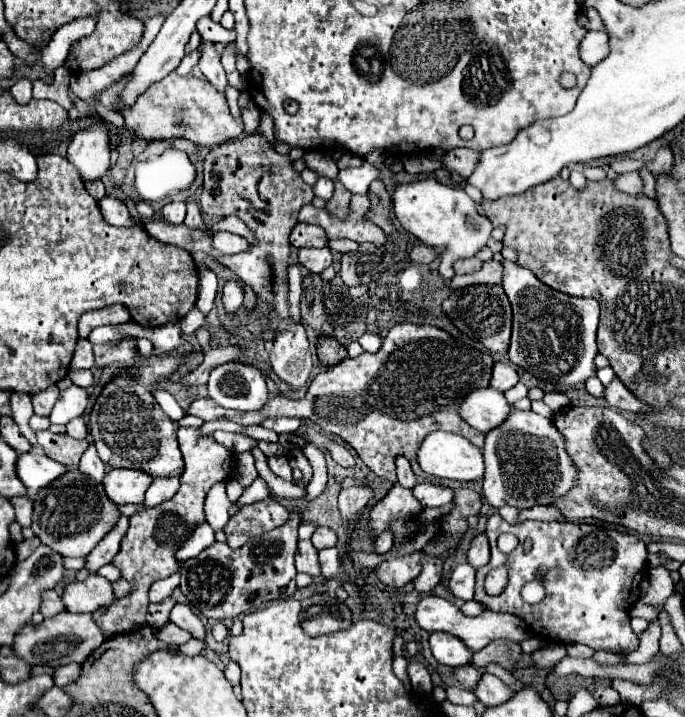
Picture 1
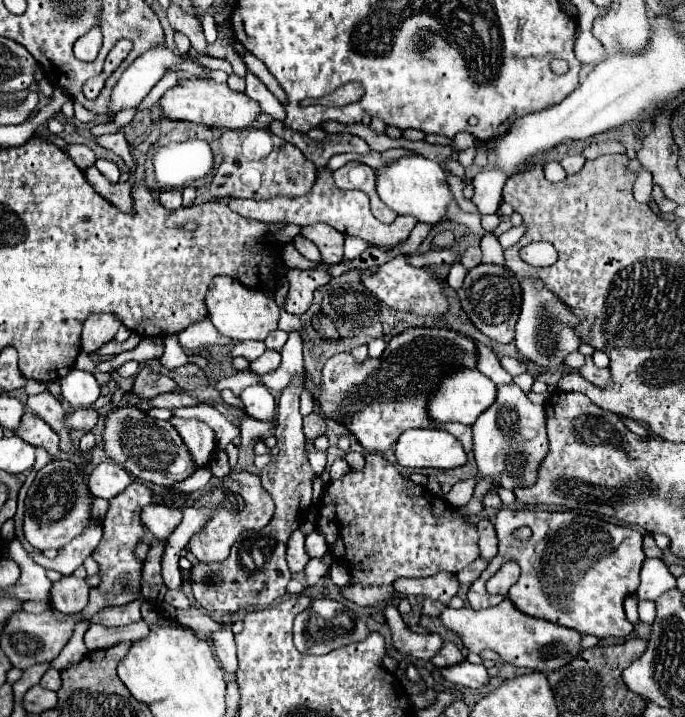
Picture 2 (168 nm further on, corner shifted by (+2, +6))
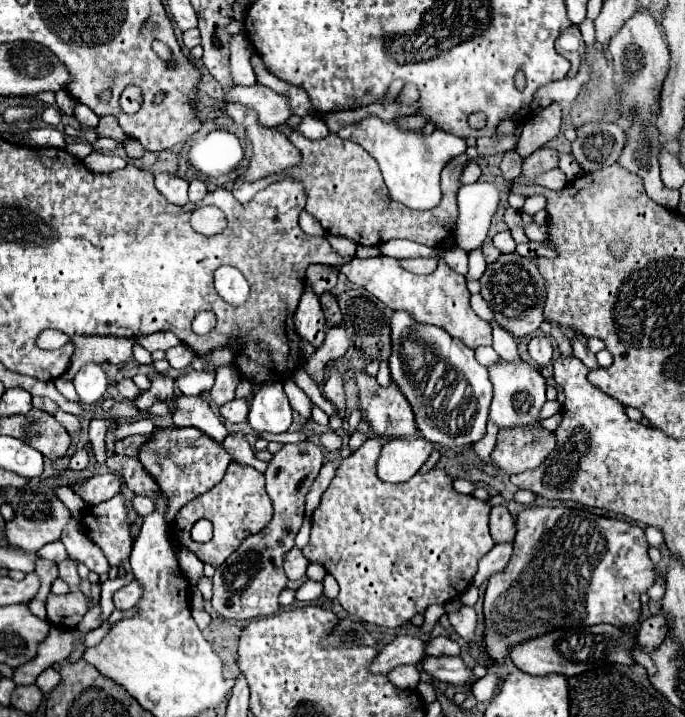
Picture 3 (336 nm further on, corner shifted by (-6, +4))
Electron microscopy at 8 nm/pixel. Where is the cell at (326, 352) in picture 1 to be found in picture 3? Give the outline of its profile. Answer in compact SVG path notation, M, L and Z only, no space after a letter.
M323 292L321 298L319 298L319 302L321 302L321 308L323 308L323 314L327 318L329 328L341 324L341 310L339 310L339 304L337 304L335 296L331 292Z

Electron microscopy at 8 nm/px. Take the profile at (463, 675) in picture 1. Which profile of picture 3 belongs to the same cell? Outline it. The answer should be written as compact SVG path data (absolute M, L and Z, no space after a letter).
M437 636L437 638L431 638L427 642L425 654L429 654L429 656L457 656L459 654L459 644L453 642L451 638Z

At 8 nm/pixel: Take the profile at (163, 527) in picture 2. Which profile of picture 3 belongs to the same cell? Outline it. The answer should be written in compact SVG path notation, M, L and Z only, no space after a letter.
M133 496L133 500L131 500L131 506L135 508L135 512L139 514L139 516L147 516L149 512L153 512L153 500L151 498L147 498L147 496Z

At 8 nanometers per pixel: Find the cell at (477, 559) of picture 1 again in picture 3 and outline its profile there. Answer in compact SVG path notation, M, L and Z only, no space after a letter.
M503 504L491 508L491 536L495 542L511 542L515 538L515 520Z

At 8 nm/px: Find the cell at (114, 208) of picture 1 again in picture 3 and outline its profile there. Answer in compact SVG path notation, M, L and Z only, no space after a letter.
M91 152L87 158L83 158L83 164L89 172L95 174L111 174L119 168L125 168L125 160L117 154L103 154L103 152Z

